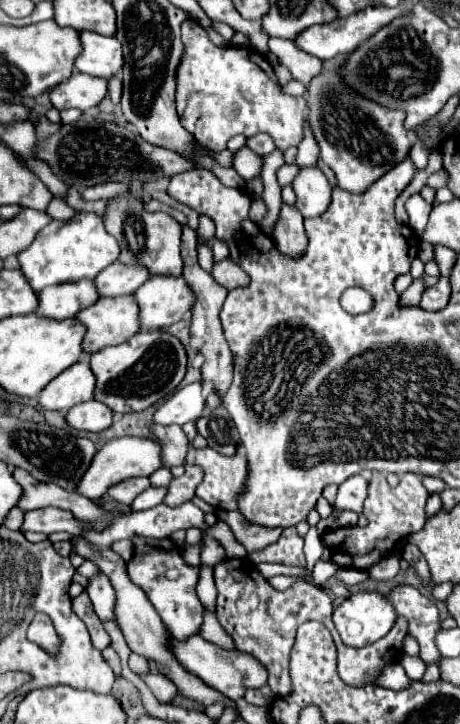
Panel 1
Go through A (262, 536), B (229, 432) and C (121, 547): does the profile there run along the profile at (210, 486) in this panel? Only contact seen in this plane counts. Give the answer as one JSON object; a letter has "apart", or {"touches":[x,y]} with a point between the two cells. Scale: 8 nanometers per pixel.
{"A":{"touches":[226,509]},"B":{"touches":[220,453]},"C":"apart"}

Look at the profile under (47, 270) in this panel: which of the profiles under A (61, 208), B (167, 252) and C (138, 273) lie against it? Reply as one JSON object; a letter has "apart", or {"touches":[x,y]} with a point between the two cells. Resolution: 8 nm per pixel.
{"A":{"touches":[68,220]},"B":{"touches":[113,236]},"C":{"touches":[103,269]}}

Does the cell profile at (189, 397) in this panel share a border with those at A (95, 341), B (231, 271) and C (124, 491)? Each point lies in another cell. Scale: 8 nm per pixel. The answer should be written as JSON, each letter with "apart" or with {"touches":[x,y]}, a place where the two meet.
{"A":"apart","B":"apart","C":"apart"}

